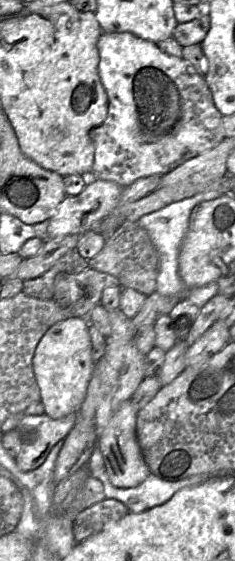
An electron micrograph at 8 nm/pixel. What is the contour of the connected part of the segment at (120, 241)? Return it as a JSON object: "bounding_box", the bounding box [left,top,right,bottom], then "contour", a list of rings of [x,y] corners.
{"bounding_box":[88,222,160,295],"contour":[[[124,222],[106,239],[103,249],[88,262],[89,268],[116,277],[122,288],[130,288],[144,295],[150,295],[156,291],[160,269],[159,254],[148,233],[138,222]]]}

